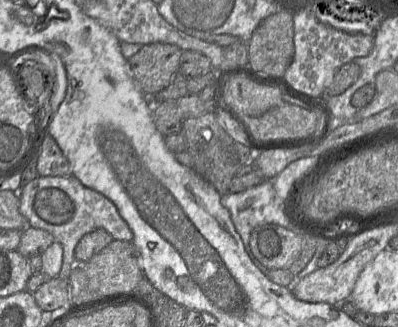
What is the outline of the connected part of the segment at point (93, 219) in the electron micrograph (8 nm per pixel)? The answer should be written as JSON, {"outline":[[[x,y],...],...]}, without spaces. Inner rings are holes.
{"outline":[[[73,175],[38,176],[22,187],[19,200],[19,211],[26,218],[28,226],[48,231],[62,245],[63,263],[58,275],[61,279],[68,279],[77,264],[75,248],[85,234],[104,229],[115,240],[133,239],[132,230],[119,214],[116,205],[103,194],[83,185]]]}

